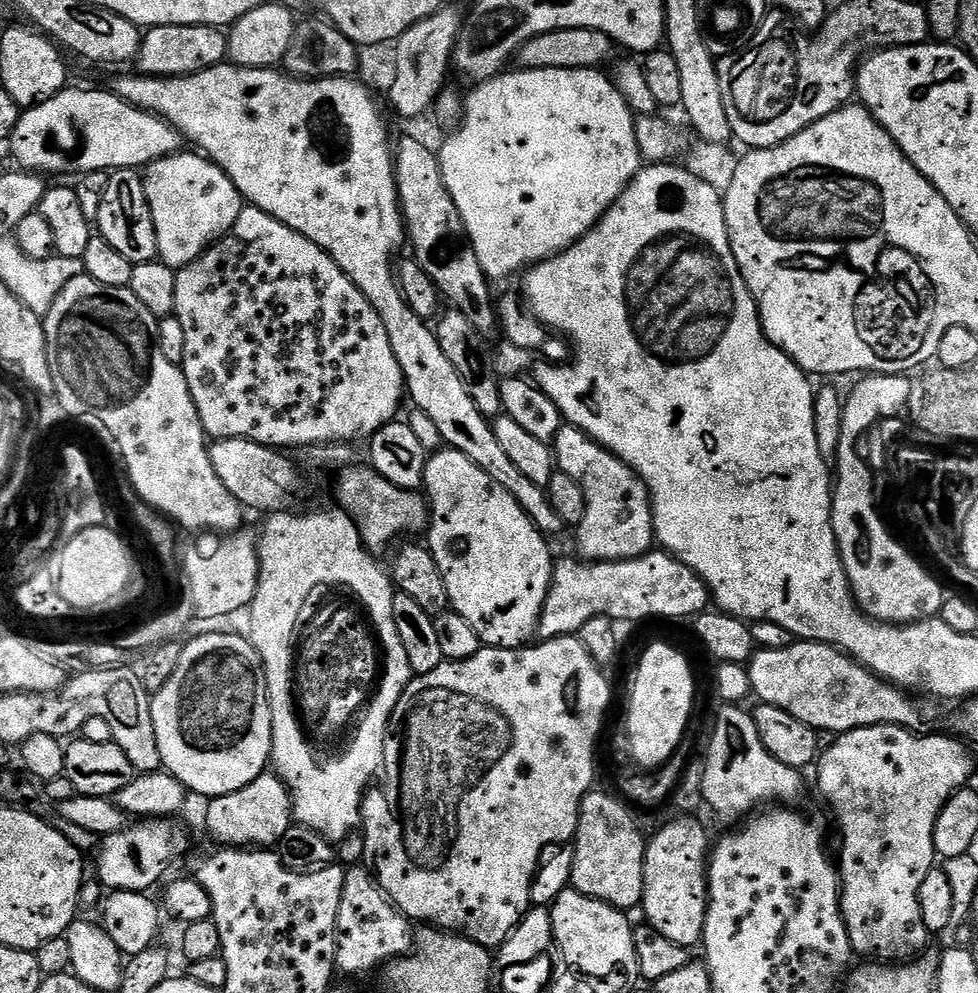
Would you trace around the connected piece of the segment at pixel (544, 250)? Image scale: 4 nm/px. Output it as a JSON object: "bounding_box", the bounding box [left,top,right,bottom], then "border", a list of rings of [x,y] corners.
{"bounding_box":[438,68,642,278],"border":[[[520,68],[515,70],[516,72],[512,71],[508,70],[499,76],[484,80],[471,89],[473,92],[466,96],[462,104],[462,119],[453,131],[457,132],[441,148],[438,148],[440,169],[442,178],[446,182],[446,190],[450,190],[450,198],[454,198],[454,206],[458,206],[458,214],[462,214],[468,241],[472,244],[474,254],[478,254],[478,262],[489,278],[512,276],[515,272],[523,273],[533,264],[541,264],[543,260],[549,260],[551,256],[566,251],[571,244],[577,244],[604,217],[608,207],[624,193],[626,186],[642,167],[638,138],[635,137],[637,117],[626,102],[626,98],[616,89],[615,83],[609,77],[607,80],[603,76],[603,71],[594,68],[574,70]]]}

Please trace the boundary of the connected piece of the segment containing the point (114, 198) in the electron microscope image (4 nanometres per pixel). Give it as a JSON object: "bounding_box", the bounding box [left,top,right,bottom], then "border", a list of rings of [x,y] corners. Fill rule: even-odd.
{"bounding_box":[94,168,158,266],"border":[[[118,168],[111,173],[108,185],[100,196],[100,205],[94,212],[94,224],[98,234],[122,254],[133,266],[157,259],[158,234],[154,230],[154,218],[146,198],[141,173],[134,168]]]}

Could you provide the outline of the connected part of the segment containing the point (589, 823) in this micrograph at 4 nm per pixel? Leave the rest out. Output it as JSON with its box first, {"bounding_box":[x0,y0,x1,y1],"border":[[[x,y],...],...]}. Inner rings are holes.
{"bounding_box":[571,790,646,910],"border":[[[593,790],[580,803],[580,821],[576,827],[572,854],[571,887],[583,896],[606,902],[621,910],[639,909],[644,899],[644,850],[646,836],[640,833],[636,820],[631,816],[629,805],[615,795],[607,796],[604,792]]]}

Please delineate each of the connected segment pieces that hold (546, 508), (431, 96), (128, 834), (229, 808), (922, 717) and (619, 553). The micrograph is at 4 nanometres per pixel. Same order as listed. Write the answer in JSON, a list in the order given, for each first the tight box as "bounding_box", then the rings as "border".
[{"bounding_box":[110,62,566,534],"border":[[[231,62],[215,64],[212,68],[195,72],[189,76],[135,75],[114,77],[110,84],[112,93],[128,104],[141,108],[144,112],[153,112],[154,115],[160,116],[171,128],[176,129],[187,143],[189,140],[190,143],[197,144],[197,146],[192,146],[199,149],[207,159],[211,160],[213,164],[217,164],[232,179],[236,189],[251,207],[260,208],[278,222],[290,226],[290,230],[310,238],[310,242],[314,242],[314,246],[318,246],[323,252],[330,254],[330,258],[334,258],[334,262],[347,274],[350,282],[354,282],[354,286],[358,286],[358,290],[362,290],[366,302],[370,302],[370,306],[374,306],[378,318],[382,318],[382,326],[386,326],[386,334],[390,338],[390,350],[394,350],[394,358],[398,358],[398,366],[402,366],[407,395],[410,400],[412,396],[413,402],[416,403],[413,405],[419,411],[425,412],[430,418],[430,422],[434,422],[434,426],[438,426],[441,441],[447,447],[466,454],[466,458],[478,462],[478,466],[482,466],[482,470],[486,470],[486,474],[490,474],[490,478],[494,478],[494,482],[498,482],[498,486],[506,486],[506,490],[510,490],[510,494],[514,494],[514,502],[518,502],[518,506],[522,506],[522,510],[526,510],[528,517],[536,523],[541,532],[551,534],[551,532],[565,531],[566,525],[562,522],[562,518],[558,518],[554,506],[549,502],[547,491],[538,487],[534,482],[530,482],[530,478],[526,478],[526,474],[519,472],[518,466],[514,466],[514,462],[510,462],[510,458],[502,450],[502,446],[498,446],[498,438],[494,438],[489,417],[483,416],[478,410],[478,406],[474,406],[474,398],[470,398],[470,394],[466,394],[466,386],[462,386],[462,378],[458,378],[458,370],[454,370],[454,366],[450,366],[450,358],[446,358],[442,346],[438,346],[435,331],[429,325],[428,328],[424,325],[427,323],[421,316],[414,314],[414,310],[404,301],[404,295],[400,293],[398,272],[394,267],[394,261],[397,259],[396,251],[399,250],[400,243],[402,245],[405,243],[406,229],[400,210],[400,195],[396,189],[394,148],[392,144],[388,145],[388,128],[384,125],[384,116],[380,113],[379,106],[376,105],[374,98],[376,96],[373,90],[361,83],[359,79],[347,76],[327,76],[325,80],[300,80],[297,76],[290,76],[287,72],[276,68],[240,68]]]},{"bounding_box":[390,8,462,120],"border":[[[443,8],[441,12],[410,26],[410,30],[406,30],[397,40],[398,78],[390,91],[390,98],[397,114],[408,120],[422,115],[427,108],[429,111],[445,87],[444,79],[450,73],[452,52],[456,49],[456,39],[460,36],[462,23],[461,13],[456,13],[454,8]]]},{"bounding_box":[96,818,184,893],"border":[[[144,818],[139,822],[129,823],[121,832],[103,837],[98,848],[96,872],[102,883],[112,892],[143,892],[147,893],[164,876],[164,864],[168,864],[180,852],[184,844],[184,832],[172,818]]]},{"bounding_box":[204,770,294,849],"border":[[[268,770],[254,778],[254,782],[242,786],[242,790],[211,797],[207,804],[208,813],[204,820],[208,823],[208,832],[217,840],[217,845],[226,848],[271,849],[294,824],[292,795],[279,776]]]},{"bounding_box":[746,640,932,733],"border":[[[814,640],[788,643],[792,644],[785,648],[764,648],[761,652],[759,649],[746,665],[755,699],[759,703],[778,706],[811,728],[825,728],[836,733],[852,732],[855,728],[875,724],[893,724],[899,728],[920,730],[923,729],[920,728],[923,724],[931,722],[932,712],[926,705],[911,700],[908,697],[911,695],[905,689],[881,680],[869,668],[857,664],[848,653],[841,652],[839,648],[831,644],[818,644]]]},{"bounding_box":[550,423,654,562],"border":[[[561,423],[550,447],[556,457],[556,467],[570,474],[582,486],[588,503],[588,513],[575,529],[579,555],[589,562],[597,560],[636,560],[654,544],[652,502],[647,486],[639,474],[619,460],[609,448],[604,448],[573,424]]]}]

